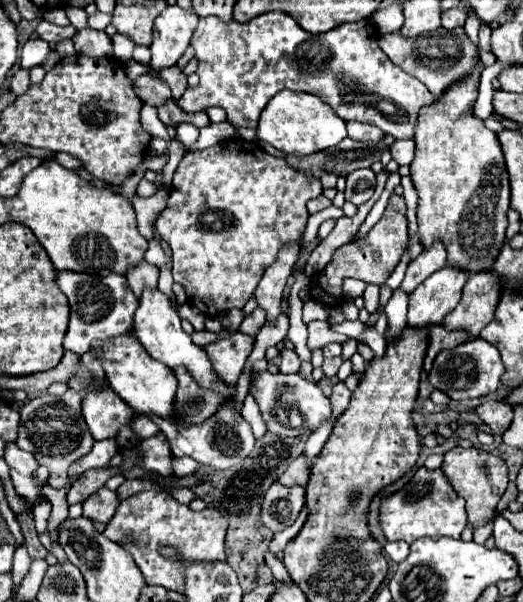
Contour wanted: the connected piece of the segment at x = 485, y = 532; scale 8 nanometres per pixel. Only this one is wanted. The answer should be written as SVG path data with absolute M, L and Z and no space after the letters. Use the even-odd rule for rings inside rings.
M498 513L494 515L492 521L489 521L488 523L486 523L486 525L483 525L482 527L479 527L474 531L473 540L476 543L483 545L485 541L491 536L494 526L494 519L496 519L497 516Z

